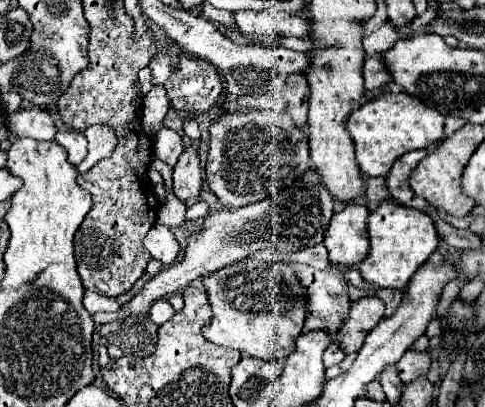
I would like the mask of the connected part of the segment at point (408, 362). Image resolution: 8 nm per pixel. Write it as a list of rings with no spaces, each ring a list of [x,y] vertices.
[[[407,349],[405,355],[403,355],[403,359],[397,361],[395,367],[399,371],[399,379],[403,383],[411,383],[413,379],[417,379],[421,375],[427,375],[429,363],[431,363],[431,359],[429,359],[427,353],[417,353],[417,351]]]

